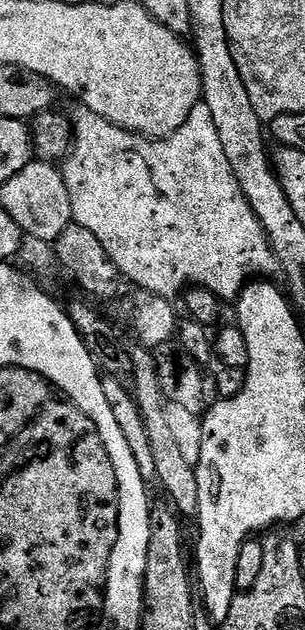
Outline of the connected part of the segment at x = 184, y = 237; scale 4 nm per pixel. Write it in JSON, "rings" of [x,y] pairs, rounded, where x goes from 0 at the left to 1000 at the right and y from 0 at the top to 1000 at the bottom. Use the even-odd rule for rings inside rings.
{"rings":[[[652,162],[626,176],[607,198],[584,208],[574,217],[544,222],[541,233],[548,241],[521,246],[475,246],[443,240],[433,216],[420,210],[393,206],[390,202],[367,200],[364,195],[341,194],[302,176],[259,173],[239,194],[239,232],[230,244],[220,246],[213,257],[200,265],[200,276],[213,290],[213,300],[226,303],[226,325],[233,327],[233,346],[252,356],[262,368],[302,373],[315,383],[344,395],[354,411],[377,422],[387,435],[403,443],[416,441],[423,448],[446,449],[459,463],[489,468],[521,468],[525,473],[551,478],[570,476],[570,468],[584,470],[593,463],[620,457],[643,456],[675,459],[725,478],[757,475],[774,476],[780,468],[839,437],[836,427],[856,419],[882,402],[882,387],[859,357],[836,346],[823,327],[813,325],[810,314],[774,294],[770,278],[761,275],[761,265],[751,262],[748,251],[738,249],[725,233],[721,217],[711,214],[708,200],[698,198],[689,184],[685,170],[666,162]]]}

